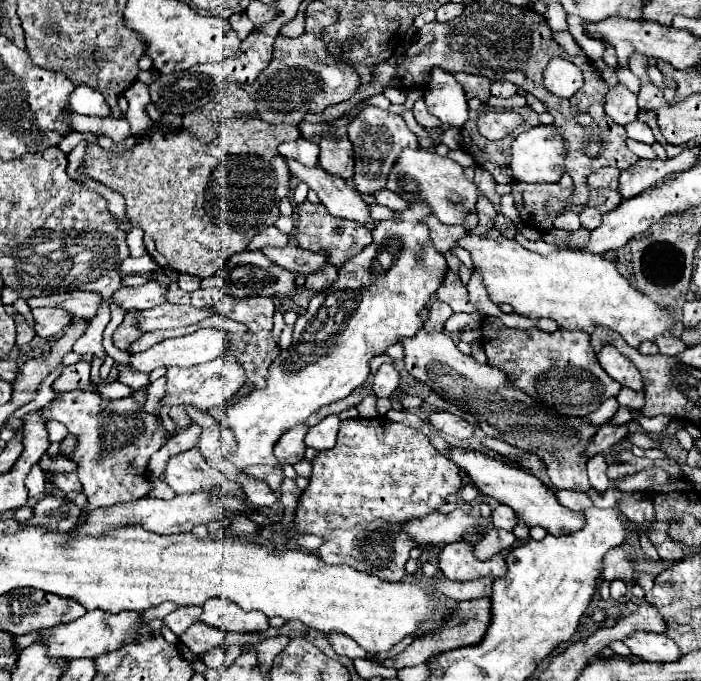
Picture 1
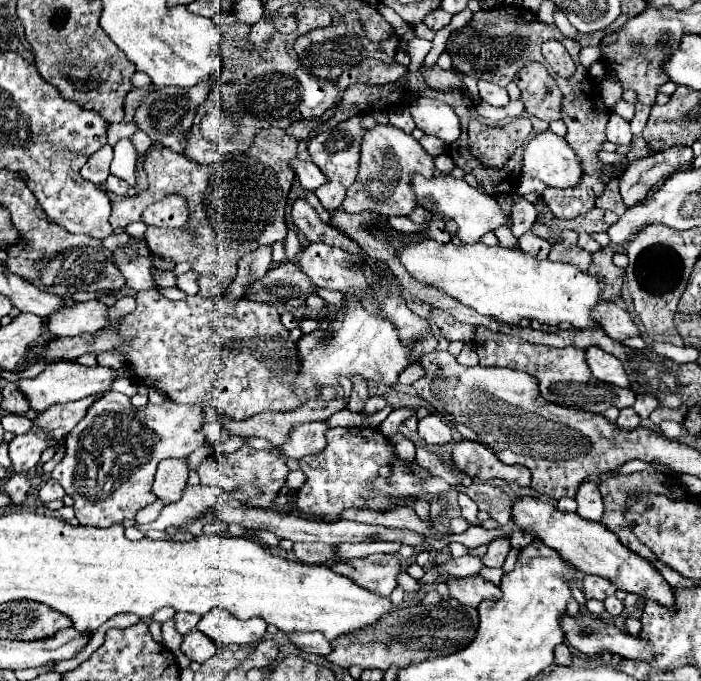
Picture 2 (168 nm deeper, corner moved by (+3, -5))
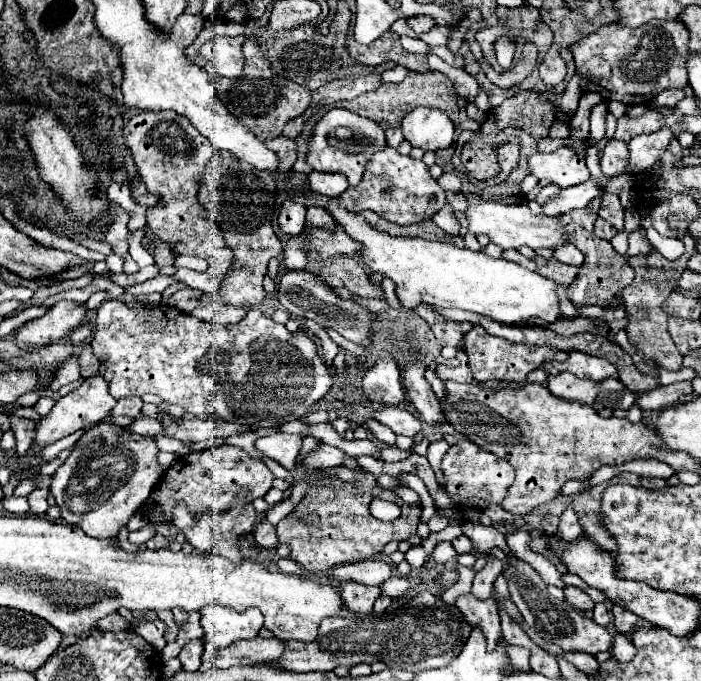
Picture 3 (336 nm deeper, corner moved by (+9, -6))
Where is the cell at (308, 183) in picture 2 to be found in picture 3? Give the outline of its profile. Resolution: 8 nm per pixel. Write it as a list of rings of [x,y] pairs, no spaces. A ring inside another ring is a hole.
[[[313,171],[307,175],[309,187],[313,193],[319,193],[323,197],[339,197],[343,191],[347,191],[349,183],[343,173],[319,173]]]

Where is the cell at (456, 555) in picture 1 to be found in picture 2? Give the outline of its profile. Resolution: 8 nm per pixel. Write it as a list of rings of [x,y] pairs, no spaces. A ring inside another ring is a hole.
[[[449,576],[445,582],[449,586],[451,598],[455,598],[467,606],[479,606],[481,600],[499,600],[501,598],[501,588],[481,576],[467,576],[467,578]]]

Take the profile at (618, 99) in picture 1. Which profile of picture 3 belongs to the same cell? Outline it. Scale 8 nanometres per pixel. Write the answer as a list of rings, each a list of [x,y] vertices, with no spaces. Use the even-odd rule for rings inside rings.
[[[611,139],[601,155],[601,171],[605,177],[625,175],[629,163],[629,149],[625,143]]]

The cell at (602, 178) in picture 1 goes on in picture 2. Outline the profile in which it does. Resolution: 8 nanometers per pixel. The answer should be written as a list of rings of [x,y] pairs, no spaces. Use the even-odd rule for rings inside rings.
[[[617,178],[605,186],[605,190],[603,190],[603,194],[597,198],[595,206],[605,208],[605,210],[611,210],[611,212],[615,212],[617,216],[621,216],[621,214],[627,210],[627,206],[625,206],[623,200],[621,200],[621,194],[619,194],[619,180],[617,180]]]

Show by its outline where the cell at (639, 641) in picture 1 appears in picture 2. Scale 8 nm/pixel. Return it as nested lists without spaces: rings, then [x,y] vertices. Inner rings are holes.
[[[587,614],[581,618],[565,616],[561,626],[565,628],[567,642],[583,652],[583,654],[597,654],[609,650],[627,660],[641,660],[653,662],[653,644],[641,636],[633,636],[629,632],[621,632],[615,626],[605,624],[603,620],[595,620]]]

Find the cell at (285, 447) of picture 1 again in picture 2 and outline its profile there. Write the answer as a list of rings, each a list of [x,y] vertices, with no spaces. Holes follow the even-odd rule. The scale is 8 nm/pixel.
[[[239,448],[233,454],[217,454],[213,452],[209,460],[205,460],[199,468],[201,484],[205,486],[219,486],[225,492],[231,492],[241,504],[257,506],[257,508],[273,508],[273,500],[259,498],[261,494],[279,494],[287,480],[289,468],[281,458],[279,450],[253,450],[253,448]]]

